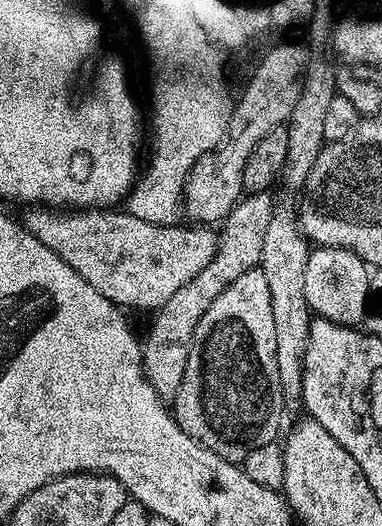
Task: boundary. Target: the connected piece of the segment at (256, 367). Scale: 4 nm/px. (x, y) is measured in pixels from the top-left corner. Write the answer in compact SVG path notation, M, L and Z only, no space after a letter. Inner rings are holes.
M259 267L252 271L244 271L244 275L240 275L240 279L232 283L232 287L226 287L220 293L216 303L212 303L212 307L208 307L208 311L200 319L194 332L194 341L190 344L190 354L188 363L184 367L184 379L180 383L180 391L172 399L172 417L175 422L178 420L179 427L187 433L190 441L200 442L208 451L220 455L225 461L241 463L248 455L248 451L256 451L256 447L269 445L277 438L274 436L282 425L282 405L284 406L284 398L280 387L280 371L276 367L276 326L272 319L272 295L268 291L268 279Z

